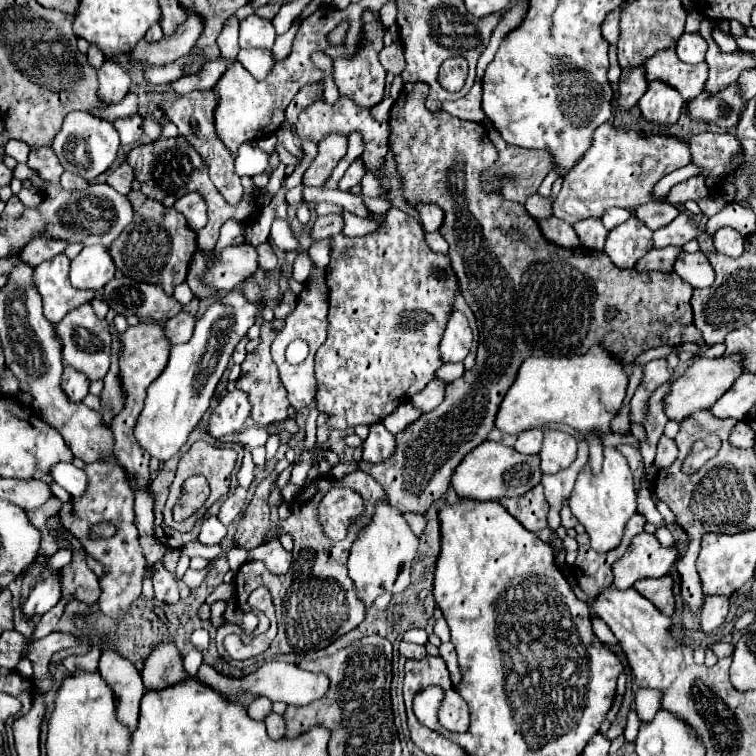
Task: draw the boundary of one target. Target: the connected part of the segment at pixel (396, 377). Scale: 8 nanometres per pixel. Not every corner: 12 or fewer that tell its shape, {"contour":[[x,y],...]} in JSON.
{"contour":[[391,208],[331,236],[329,430],[387,418],[443,366],[449,256]]}

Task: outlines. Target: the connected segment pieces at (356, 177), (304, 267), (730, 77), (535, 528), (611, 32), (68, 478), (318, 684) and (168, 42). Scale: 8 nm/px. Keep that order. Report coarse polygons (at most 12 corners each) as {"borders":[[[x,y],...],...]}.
{"borders":[[[357,158],[337,188],[347,192],[365,174],[363,162]],[[307,251],[294,262],[293,279],[306,282],[311,268]],[[709,18],[701,35],[707,39],[707,94],[735,84],[739,74],[755,68],[751,52],[723,54],[711,38]],[[541,484],[521,498],[499,502],[555,554],[563,540],[547,524],[549,506]],[[621,10],[607,14],[601,32],[609,44],[619,38]],[[59,462],[49,474],[69,494],[85,492],[85,472]],[[267,662],[243,678],[201,664],[195,678],[227,700],[239,694],[305,704],[325,696],[325,674]],[[189,18],[169,38],[137,42],[131,62],[163,66],[191,52],[201,18]]]}

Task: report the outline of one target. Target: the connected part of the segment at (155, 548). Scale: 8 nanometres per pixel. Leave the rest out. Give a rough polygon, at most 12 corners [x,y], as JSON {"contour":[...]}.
{"contour":[[141,536],[139,543],[151,566],[162,561],[167,548],[154,537]]}

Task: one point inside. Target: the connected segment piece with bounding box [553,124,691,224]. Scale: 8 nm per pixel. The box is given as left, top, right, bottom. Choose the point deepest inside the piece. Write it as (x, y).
(620, 168)

